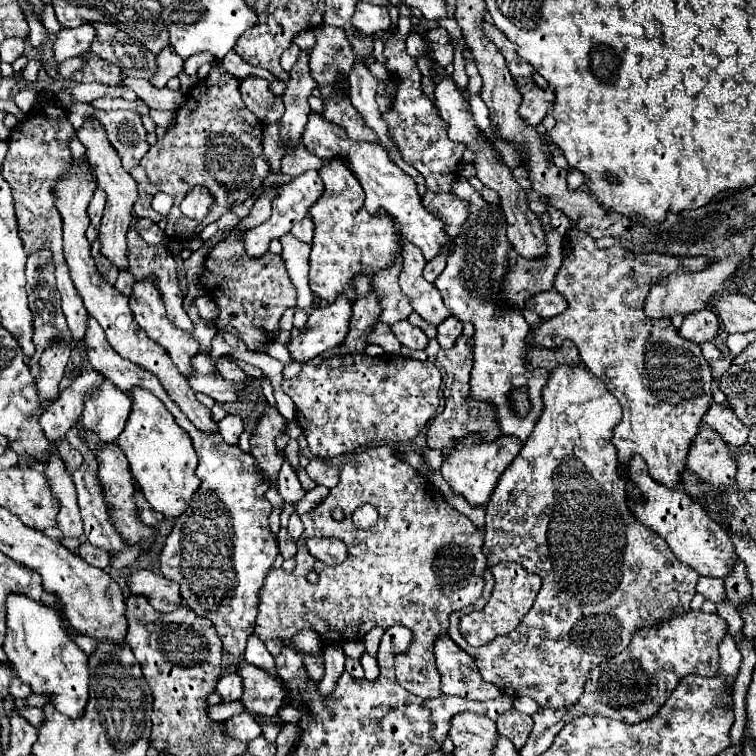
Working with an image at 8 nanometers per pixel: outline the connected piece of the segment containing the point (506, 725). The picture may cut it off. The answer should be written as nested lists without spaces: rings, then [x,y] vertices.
[[[510,709],[496,719],[496,727],[500,735],[508,737],[516,745],[516,749],[522,749],[528,735],[532,733],[532,717],[516,709]]]

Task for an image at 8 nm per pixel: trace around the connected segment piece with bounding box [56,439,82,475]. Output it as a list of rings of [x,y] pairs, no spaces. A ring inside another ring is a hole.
[[[60,439],[60,443],[56,443],[56,445],[58,445],[58,449],[60,449],[62,459],[66,461],[66,469],[68,469],[68,473],[74,475],[74,473],[78,471],[78,467],[82,465],[82,455],[80,455],[80,451],[72,449],[72,447],[66,443],[66,439]]]

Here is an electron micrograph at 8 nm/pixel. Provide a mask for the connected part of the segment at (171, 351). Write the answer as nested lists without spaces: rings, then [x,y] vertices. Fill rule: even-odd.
[[[152,277],[134,283],[132,293],[130,293],[130,309],[132,309],[132,313],[134,313],[136,323],[146,331],[146,335],[148,335],[152,341],[160,343],[160,345],[168,351],[168,355],[170,355],[170,359],[174,361],[174,365],[178,367],[178,371],[188,377],[188,375],[192,373],[192,371],[190,371],[190,357],[198,353],[198,343],[196,343],[194,337],[184,337],[184,333],[180,333],[180,329],[176,329],[176,327],[168,321],[162,295],[160,295],[158,285],[156,285],[156,281],[154,281]]]

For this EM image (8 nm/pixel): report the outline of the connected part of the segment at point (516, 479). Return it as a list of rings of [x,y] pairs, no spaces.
[[[558,365],[556,369],[552,369],[546,387],[542,389],[542,399],[544,399],[544,411],[540,415],[540,419],[536,421],[534,431],[530,433],[528,441],[524,443],[520,455],[512,461],[512,465],[502,473],[488,505],[486,505],[486,539],[484,539],[484,553],[486,555],[494,555],[494,559],[510,559],[514,563],[520,563],[524,569],[540,575],[542,579],[542,591],[536,597],[532,609],[524,615],[522,623],[508,635],[500,635],[494,641],[482,645],[482,647],[472,647],[468,645],[468,653],[476,659],[476,665],[480,669],[480,675],[484,677],[484,681],[494,683],[500,687],[500,691],[512,699],[528,695],[532,697],[542,709],[572,709],[578,699],[584,695],[584,685],[590,677],[590,671],[594,667],[598,667],[602,661],[618,655],[622,649],[628,647],[632,633],[638,625],[642,623],[656,623],[664,617],[670,615],[680,615],[680,613],[688,613],[690,609],[690,601],[696,593],[696,583],[698,583],[698,573],[684,565],[682,561],[678,561],[674,557],[674,553],[668,549],[666,541],[656,535],[652,529],[644,527],[644,523],[640,523],[628,509],[626,503],[626,483],[618,477],[616,473],[616,449],[612,445],[612,429],[614,425],[618,425],[620,417],[622,417],[622,407],[618,403],[616,397],[612,397],[612,393],[606,389],[604,381],[596,375],[592,375],[592,371],[586,365]]]

